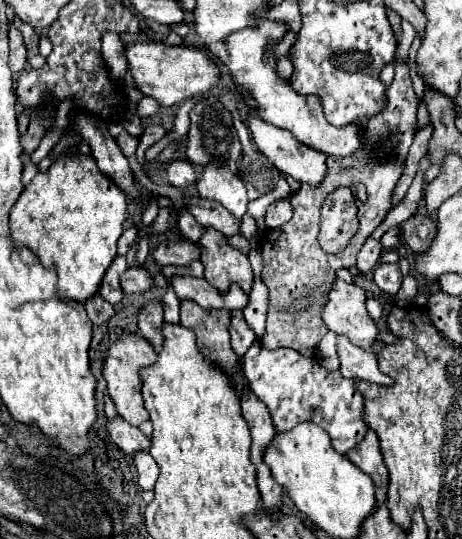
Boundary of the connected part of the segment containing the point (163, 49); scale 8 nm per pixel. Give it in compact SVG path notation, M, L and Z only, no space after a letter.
M131 42L125 46L125 58L135 88L143 96L155 98L159 106L181 104L187 98L207 92L219 82L219 68L203 52L187 46L169 46L163 42Z

